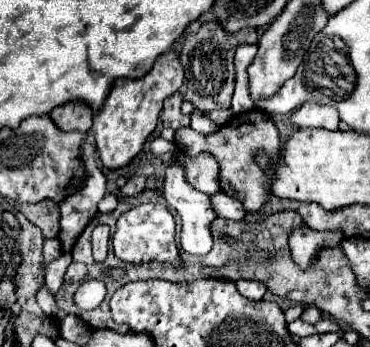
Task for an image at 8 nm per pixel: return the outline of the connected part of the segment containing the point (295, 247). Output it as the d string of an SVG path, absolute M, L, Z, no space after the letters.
M299 228L289 236L291 256L301 268L307 268L319 248L333 248L341 240L341 232L317 232L311 228Z

